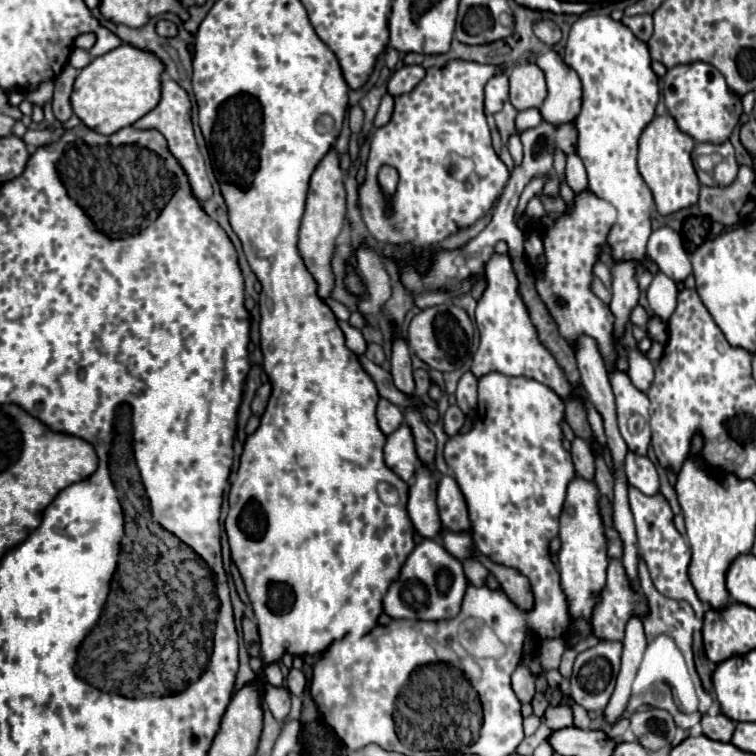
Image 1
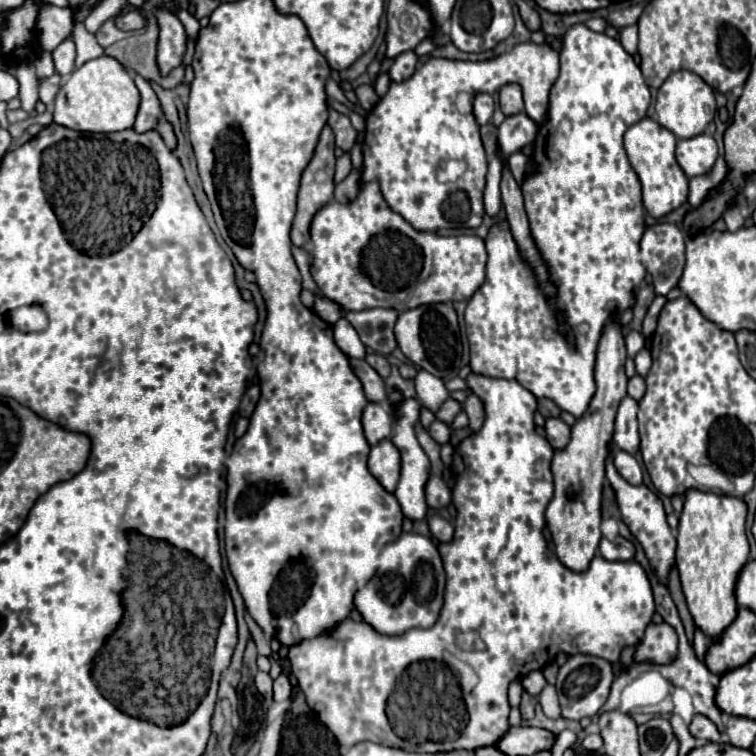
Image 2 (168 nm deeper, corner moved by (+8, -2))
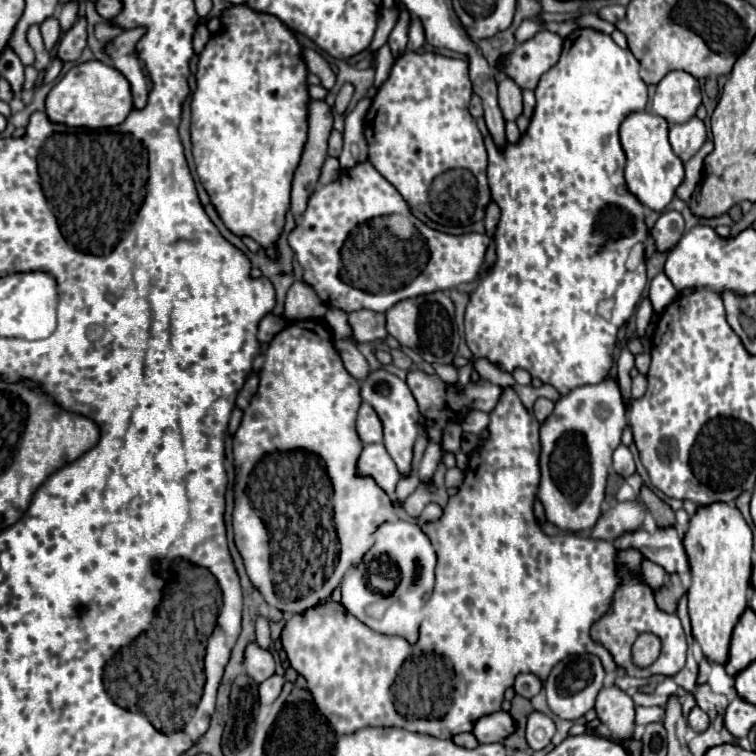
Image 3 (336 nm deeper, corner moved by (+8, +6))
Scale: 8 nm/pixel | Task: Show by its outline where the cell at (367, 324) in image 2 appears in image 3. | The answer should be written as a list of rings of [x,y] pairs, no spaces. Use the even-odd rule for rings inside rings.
[[[358,309],[358,311],[352,311],[348,315],[348,323],[350,323],[354,339],[358,343],[384,341],[388,337],[384,313],[376,313],[370,309]]]

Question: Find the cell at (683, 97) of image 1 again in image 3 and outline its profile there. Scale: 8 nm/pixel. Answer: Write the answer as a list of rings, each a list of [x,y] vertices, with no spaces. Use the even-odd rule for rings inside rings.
[[[670,71],[656,87],[652,101],[654,113],[664,117],[670,125],[686,123],[696,117],[702,105],[702,89],[696,77],[686,71]]]

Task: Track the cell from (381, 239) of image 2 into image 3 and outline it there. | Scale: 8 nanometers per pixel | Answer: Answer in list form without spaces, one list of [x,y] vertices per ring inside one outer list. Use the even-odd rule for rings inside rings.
[[[366,161],[352,169],[344,169],[336,181],[312,193],[306,213],[288,235],[288,243],[298,263],[304,267],[304,281],[316,289],[326,307],[336,307],[346,313],[356,309],[384,313],[402,299],[474,283],[484,267],[490,237],[480,233],[448,235],[430,229],[410,213],[402,195]]]

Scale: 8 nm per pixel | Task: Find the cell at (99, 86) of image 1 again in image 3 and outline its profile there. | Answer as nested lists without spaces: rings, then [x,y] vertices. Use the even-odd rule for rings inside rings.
[[[86,61],[74,65],[48,93],[46,97],[46,115],[50,121],[64,123],[70,127],[114,127],[120,125],[128,113],[134,109],[132,105],[132,91],[128,79],[112,65],[102,61]]]

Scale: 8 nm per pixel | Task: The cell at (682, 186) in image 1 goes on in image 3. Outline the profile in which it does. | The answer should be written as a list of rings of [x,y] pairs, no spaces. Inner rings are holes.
[[[646,111],[632,113],[620,125],[620,141],[626,153],[624,177],[628,189],[640,199],[642,205],[654,211],[664,211],[664,207],[674,199],[676,189],[684,181],[684,163],[680,161],[680,157],[676,157],[668,141],[668,121]]]

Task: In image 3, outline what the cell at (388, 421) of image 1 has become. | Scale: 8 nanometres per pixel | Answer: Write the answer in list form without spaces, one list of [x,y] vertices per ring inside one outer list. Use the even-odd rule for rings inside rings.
[[[368,403],[360,405],[358,419],[356,419],[356,431],[362,439],[362,443],[380,443],[382,441],[382,421]]]

